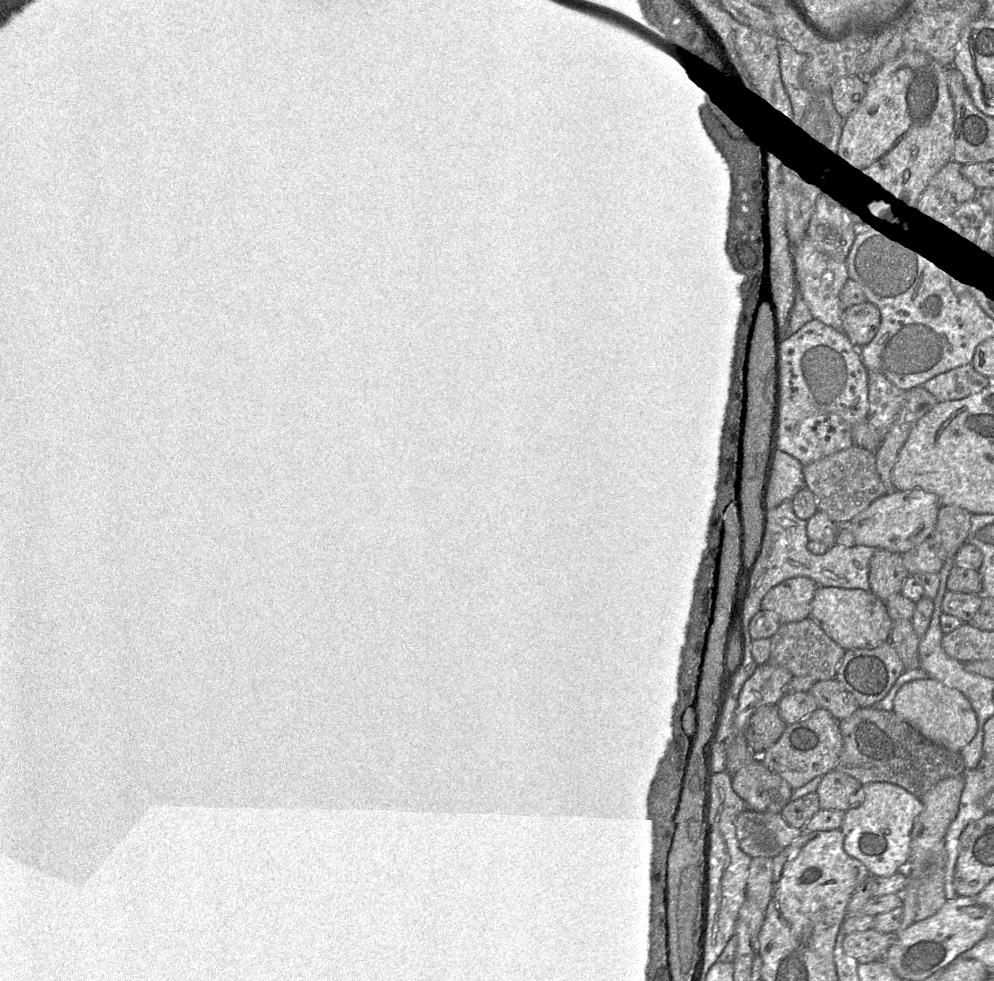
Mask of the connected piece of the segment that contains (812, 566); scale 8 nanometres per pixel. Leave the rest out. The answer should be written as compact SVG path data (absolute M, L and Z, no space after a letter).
M785 501L766 513L766 526L759 556L749 571L749 586L743 603L743 631L745 636L744 659L736 670L731 685L732 696L739 696L744 683L758 667L752 655L752 638L749 625L752 618L762 610L762 600L770 589L796 577L812 579L821 587L862 589L870 591L869 562L876 551L875 547L855 545L845 547L835 544L823 555L815 555L808 550L810 539L807 535L807 521L796 516L792 501Z

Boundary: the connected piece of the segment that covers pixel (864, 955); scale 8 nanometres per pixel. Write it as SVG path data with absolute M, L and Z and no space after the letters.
M873 928L851 932L842 942L843 950L859 964L882 960L893 941L893 935L878 932Z

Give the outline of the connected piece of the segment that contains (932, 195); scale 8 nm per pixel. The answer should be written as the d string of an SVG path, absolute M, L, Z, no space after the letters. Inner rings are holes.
M951 160L931 178L913 206L919 218L953 213L962 203L975 199L976 187L962 175L962 165Z

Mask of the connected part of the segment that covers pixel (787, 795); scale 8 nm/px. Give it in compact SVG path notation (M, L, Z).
M760 758L732 775L732 787L750 809L763 813L780 813L792 800L793 789Z

